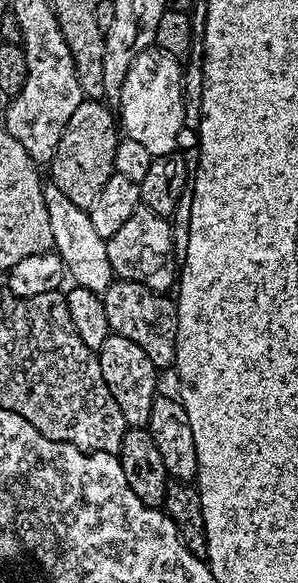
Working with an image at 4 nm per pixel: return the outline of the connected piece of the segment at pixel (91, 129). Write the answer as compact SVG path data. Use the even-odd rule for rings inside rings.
M95 98L84 99L81 106L77 106L77 111L73 113L73 118L69 118L69 126L65 126L65 134L61 134L61 142L57 146L57 154L53 157L49 165L50 183L57 186L57 190L61 190L61 194L65 194L65 198L69 198L69 202L73 202L73 206L78 208L90 209L93 202L97 202L97 197L101 195L101 190L105 190L105 182L109 182L109 178L115 171L115 151L119 145L121 136L117 131L117 116L114 111L111 112L106 108L106 103L100 102Z

